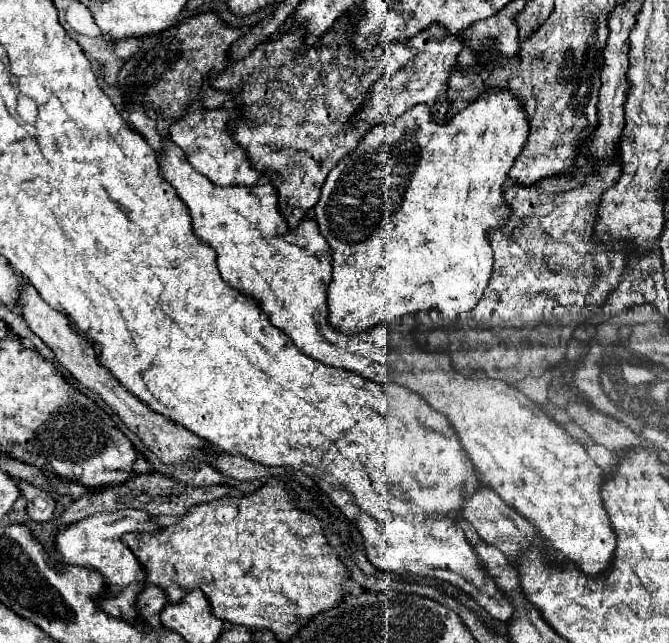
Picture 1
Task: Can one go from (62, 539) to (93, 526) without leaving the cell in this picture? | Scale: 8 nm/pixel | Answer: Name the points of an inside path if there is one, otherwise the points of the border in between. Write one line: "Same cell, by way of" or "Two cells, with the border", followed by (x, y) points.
Same cell, by way of (80, 527)

